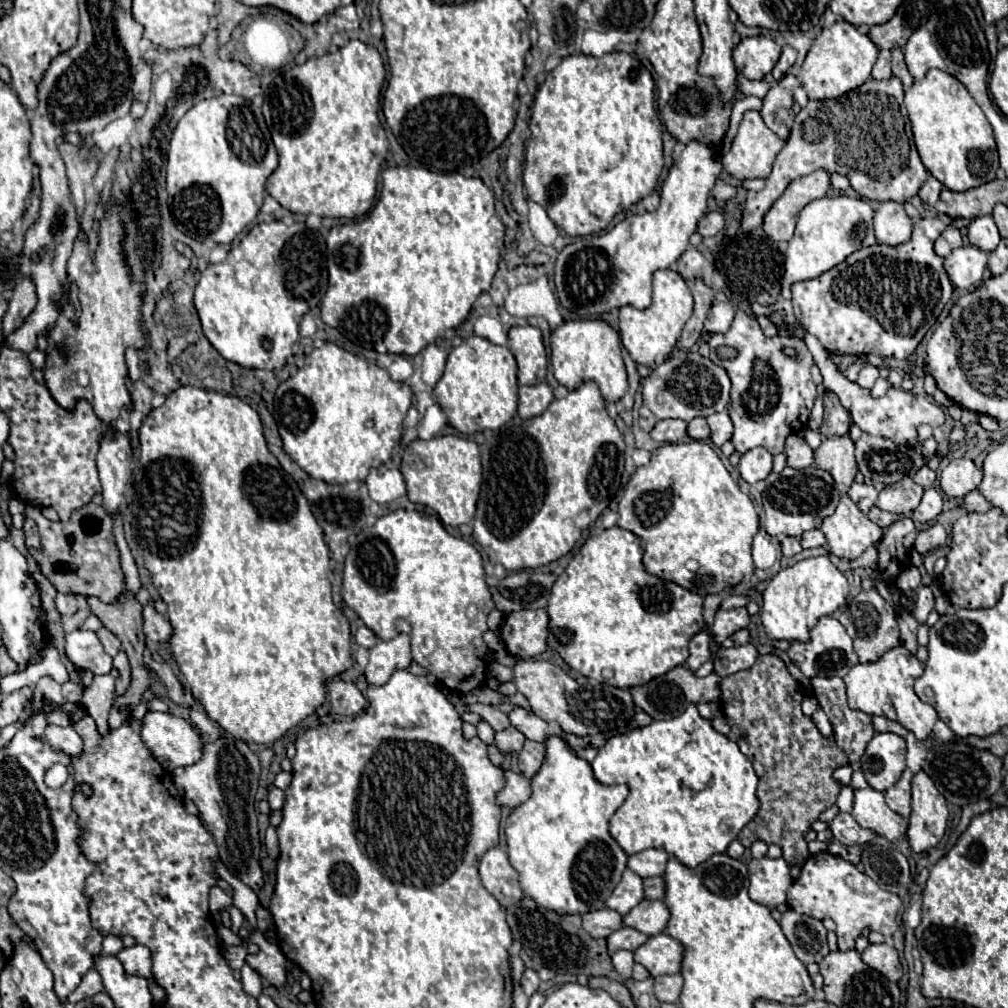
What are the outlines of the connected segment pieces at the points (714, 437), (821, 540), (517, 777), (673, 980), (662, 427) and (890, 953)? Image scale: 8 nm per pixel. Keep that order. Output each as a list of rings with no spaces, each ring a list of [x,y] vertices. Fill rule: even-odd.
[[[715,412],[711,416],[707,416],[707,424],[711,428],[711,442],[715,446],[723,446],[723,442],[731,440],[733,434],[733,422],[729,418],[727,412]]]
[[[819,528],[803,532],[803,536],[801,536],[801,546],[803,548],[817,548],[817,546],[825,546],[825,544],[827,544],[827,540],[825,540],[825,536]]]
[[[505,770],[505,788],[497,794],[495,802],[503,808],[515,808],[519,804],[523,804],[529,796],[531,796],[531,786],[529,786],[529,780],[523,778],[521,774],[517,772],[511,772],[511,770]]]
[[[681,974],[657,976],[655,978],[655,996],[659,1002],[677,1002],[681,988],[683,988]]]
[[[659,420],[651,430],[651,438],[657,442],[679,442],[687,434],[687,424],[683,420]]]
[[[871,944],[871,946],[867,946],[867,950],[861,954],[861,960],[867,966],[871,966],[873,970],[881,972],[885,978],[893,980],[893,982],[897,982],[903,976],[899,954],[889,944]]]

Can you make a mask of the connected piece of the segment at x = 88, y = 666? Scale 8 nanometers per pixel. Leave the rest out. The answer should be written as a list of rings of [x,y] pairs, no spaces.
[[[77,628],[71,634],[67,634],[65,650],[67,650],[67,658],[75,666],[83,670],[91,670],[93,674],[109,674],[113,668],[111,656],[105,654],[97,634],[91,630]]]

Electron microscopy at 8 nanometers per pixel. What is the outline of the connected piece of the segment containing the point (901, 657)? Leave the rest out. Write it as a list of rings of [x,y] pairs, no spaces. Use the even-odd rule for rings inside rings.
[[[903,646],[891,648],[875,662],[855,664],[851,672],[843,678],[847,686],[849,706],[853,710],[861,710],[871,716],[885,716],[889,720],[895,720],[903,724],[907,730],[911,730],[917,736],[917,740],[925,740],[931,734],[933,724],[937,722],[939,716],[935,708],[921,702],[913,690],[913,684],[921,674],[923,674],[923,666],[913,654],[909,654]]]

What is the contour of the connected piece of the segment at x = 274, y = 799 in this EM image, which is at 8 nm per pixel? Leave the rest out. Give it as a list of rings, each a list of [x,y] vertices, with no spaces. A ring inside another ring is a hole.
[[[273,786],[269,791],[267,800],[272,811],[281,810],[285,802],[284,791]]]

